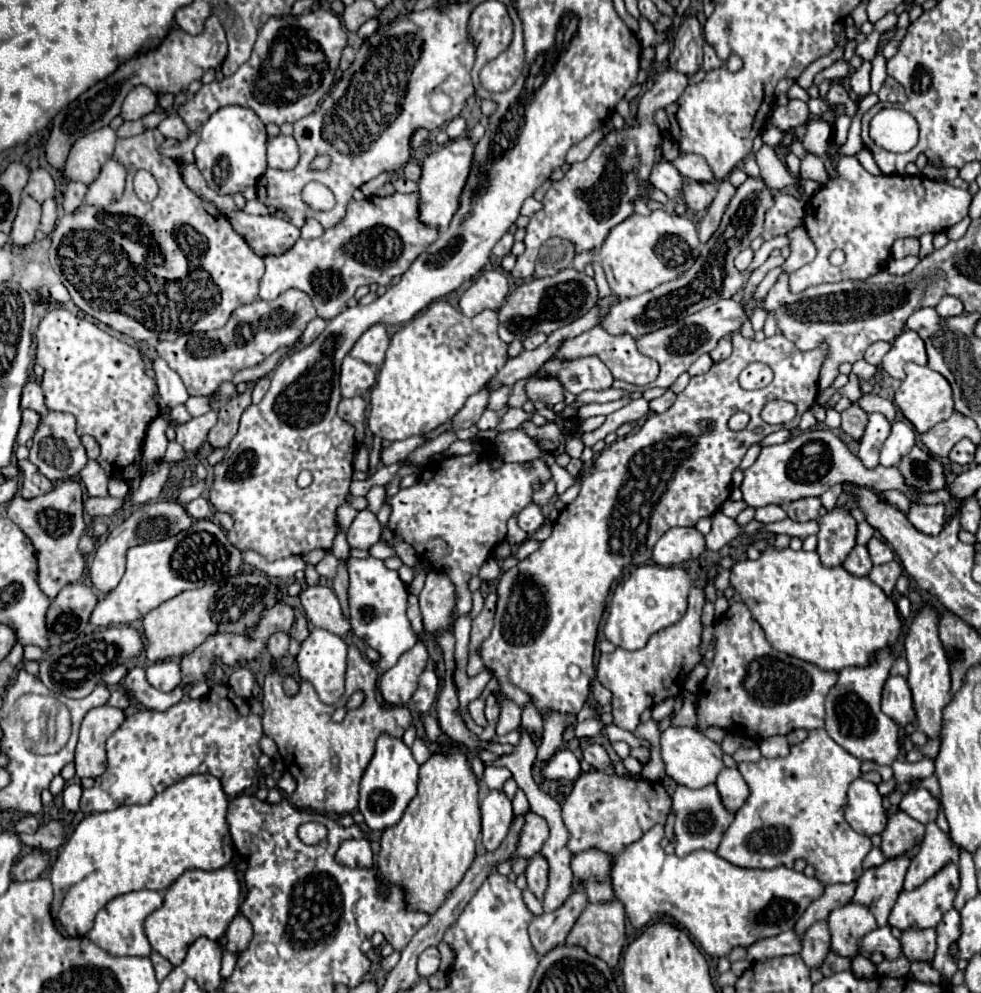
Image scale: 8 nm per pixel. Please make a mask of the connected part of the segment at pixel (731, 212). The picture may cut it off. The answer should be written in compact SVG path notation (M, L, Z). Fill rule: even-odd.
M748 177L734 193L730 199L722 223L716 229L716 233L710 237L706 245L702 245L700 257L696 259L696 265L684 277L678 277L676 281L670 281L668 285L658 285L656 289L642 293L640 297L632 297L628 301L618 301L610 305L606 317L598 323L604 331L610 335L624 335L628 333L630 337L638 339L642 335L648 335L660 327L672 325L678 319L684 319L692 313L698 313L700 309L724 299L732 297L742 285L744 285L744 275L738 273L734 267L734 257L750 245L752 239L762 235L764 229L764 217L766 211L774 207L774 191L766 185L766 181L758 177Z

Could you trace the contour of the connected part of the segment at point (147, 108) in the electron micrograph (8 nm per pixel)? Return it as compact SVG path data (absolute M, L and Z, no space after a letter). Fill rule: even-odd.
M140 85L128 93L122 105L122 117L126 121L142 119L144 115L150 115L158 105L158 95L152 93L148 87Z

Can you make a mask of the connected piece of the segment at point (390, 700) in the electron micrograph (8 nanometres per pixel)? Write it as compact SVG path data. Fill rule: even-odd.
M418 641L410 651L406 651L398 663L388 669L380 679L380 693L388 705L406 705L414 691L418 689L418 677L426 669L428 651L422 641Z

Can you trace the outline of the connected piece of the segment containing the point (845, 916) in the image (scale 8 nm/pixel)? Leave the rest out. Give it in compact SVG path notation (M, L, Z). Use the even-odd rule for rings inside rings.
M848 903L840 909L834 909L828 917L828 929L832 937L830 951L848 959L858 957L860 953L858 941L876 927L878 927L876 919L864 905Z

